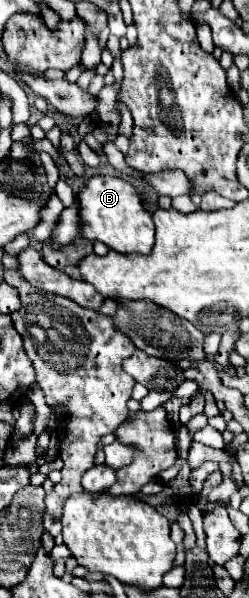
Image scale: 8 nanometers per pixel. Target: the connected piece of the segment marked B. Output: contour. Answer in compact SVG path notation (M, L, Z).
M91 177L77 193L79 225L85 241L101 241L117 253L149 253L155 243L155 225L151 213L139 199L135 187L121 177Z

